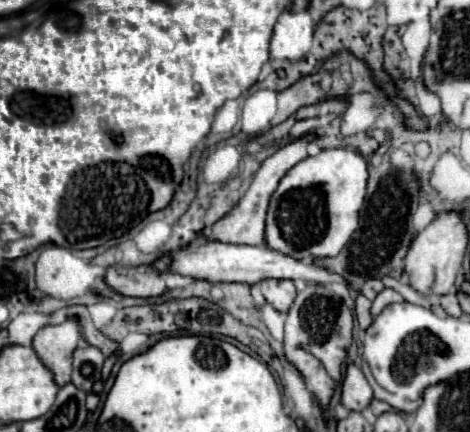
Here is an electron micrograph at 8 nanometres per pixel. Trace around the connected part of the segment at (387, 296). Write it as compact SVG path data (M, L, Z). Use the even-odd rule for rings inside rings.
M384 288L372 302L372 308L370 308L370 314L372 316L378 316L382 312L382 308L386 308L388 304L394 304L394 302L404 302L402 294L398 294L396 290L392 288Z

